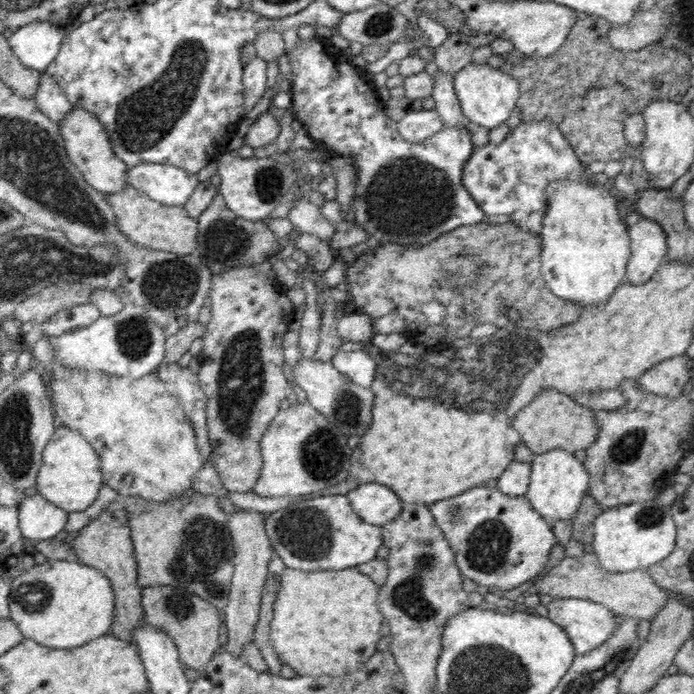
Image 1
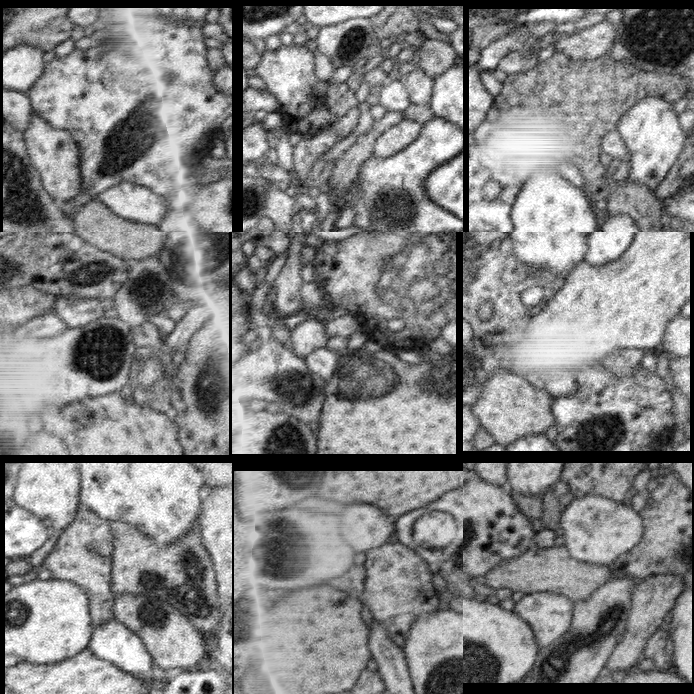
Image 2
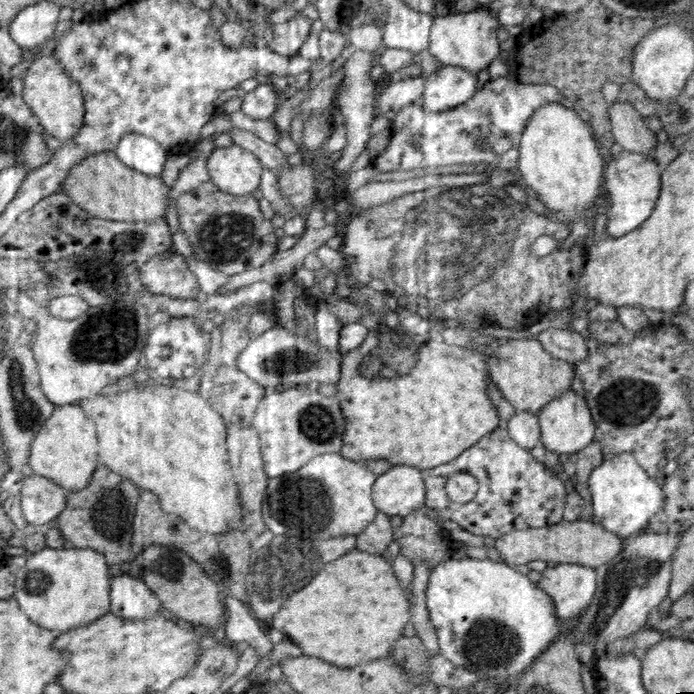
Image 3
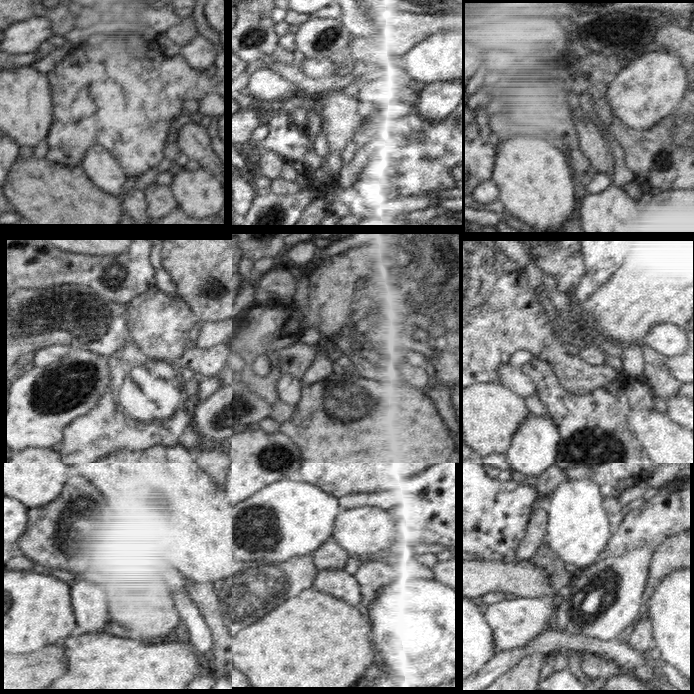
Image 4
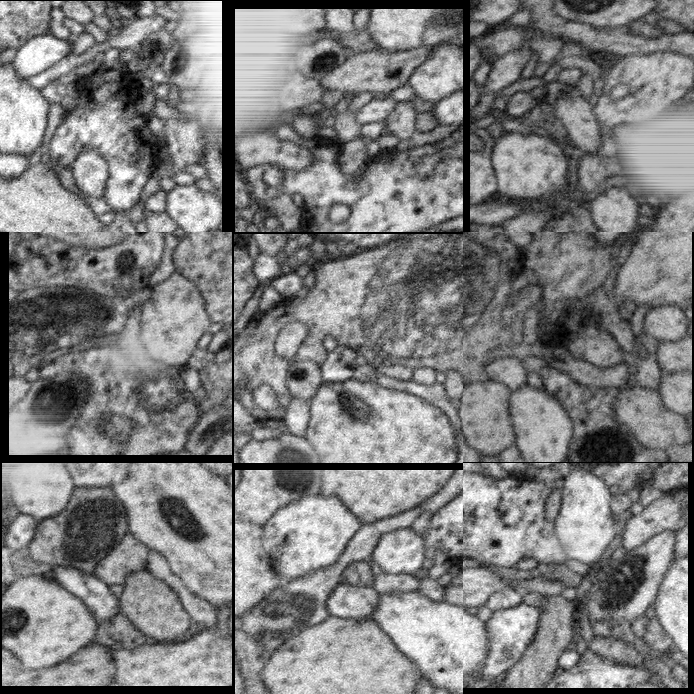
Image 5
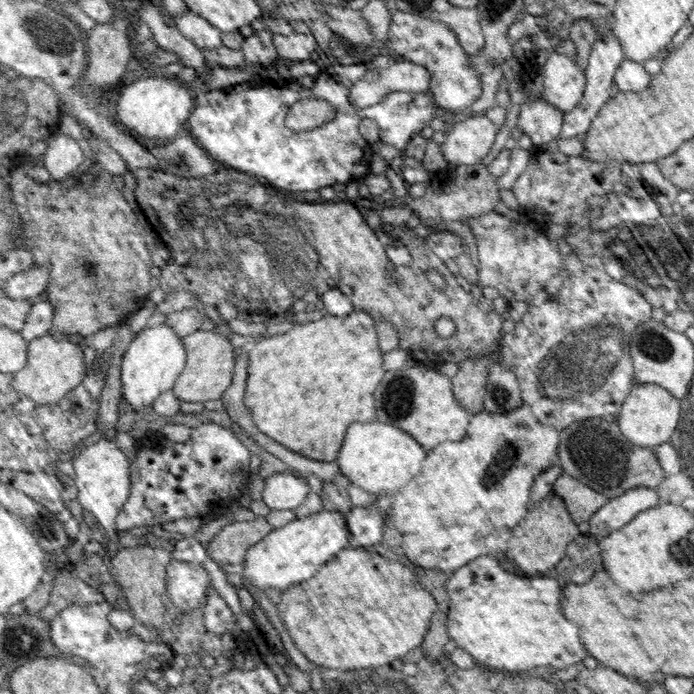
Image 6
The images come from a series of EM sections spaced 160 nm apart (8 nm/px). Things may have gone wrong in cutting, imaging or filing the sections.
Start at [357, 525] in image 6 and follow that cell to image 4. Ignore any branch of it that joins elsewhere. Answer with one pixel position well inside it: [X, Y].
[340, 584]

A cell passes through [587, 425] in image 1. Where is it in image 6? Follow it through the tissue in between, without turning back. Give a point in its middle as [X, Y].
[209, 367]

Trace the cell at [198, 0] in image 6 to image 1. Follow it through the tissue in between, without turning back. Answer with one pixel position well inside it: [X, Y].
[487, 96]

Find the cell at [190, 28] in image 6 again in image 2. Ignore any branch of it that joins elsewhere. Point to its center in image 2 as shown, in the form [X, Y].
[392, 205]

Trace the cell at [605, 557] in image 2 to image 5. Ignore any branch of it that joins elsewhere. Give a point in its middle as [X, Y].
[586, 526]

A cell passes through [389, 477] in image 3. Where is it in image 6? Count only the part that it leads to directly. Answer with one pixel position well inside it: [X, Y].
[284, 491]

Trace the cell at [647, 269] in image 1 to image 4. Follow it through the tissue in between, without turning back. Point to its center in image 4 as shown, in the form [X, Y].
[611, 221]

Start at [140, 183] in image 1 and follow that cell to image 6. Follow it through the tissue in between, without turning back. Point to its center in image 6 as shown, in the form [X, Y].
[563, 84]

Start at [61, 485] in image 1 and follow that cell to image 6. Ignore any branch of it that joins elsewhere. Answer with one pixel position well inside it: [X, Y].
[648, 415]

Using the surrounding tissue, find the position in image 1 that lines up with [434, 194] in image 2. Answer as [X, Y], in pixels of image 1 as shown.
[448, 181]

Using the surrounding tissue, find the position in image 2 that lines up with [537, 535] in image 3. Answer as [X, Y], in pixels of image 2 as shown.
[501, 561]

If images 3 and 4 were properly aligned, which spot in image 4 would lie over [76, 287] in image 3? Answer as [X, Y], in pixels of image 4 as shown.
[58, 327]

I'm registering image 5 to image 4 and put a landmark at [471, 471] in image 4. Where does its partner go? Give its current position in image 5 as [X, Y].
[484, 481]

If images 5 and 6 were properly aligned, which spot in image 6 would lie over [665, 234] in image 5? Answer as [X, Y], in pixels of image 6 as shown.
[1, 198]

